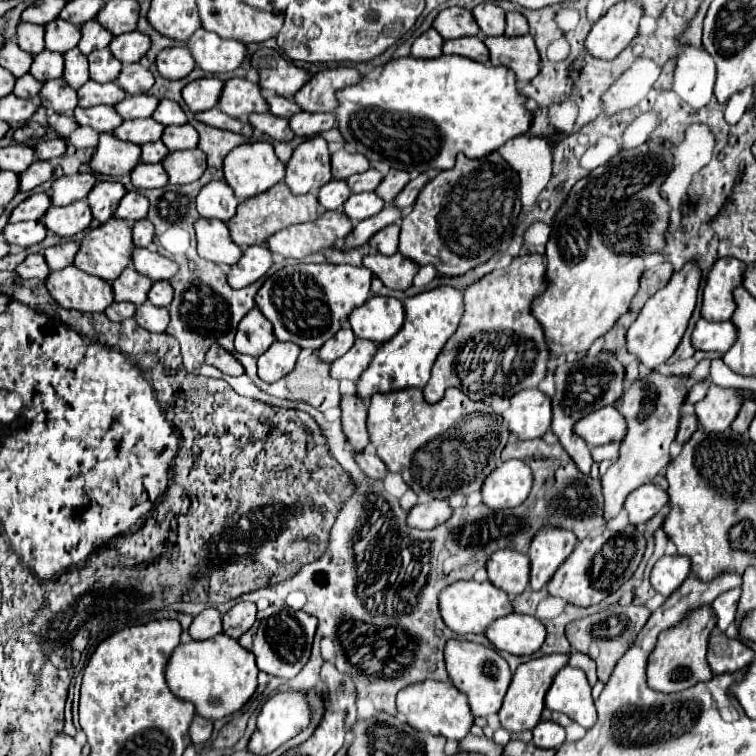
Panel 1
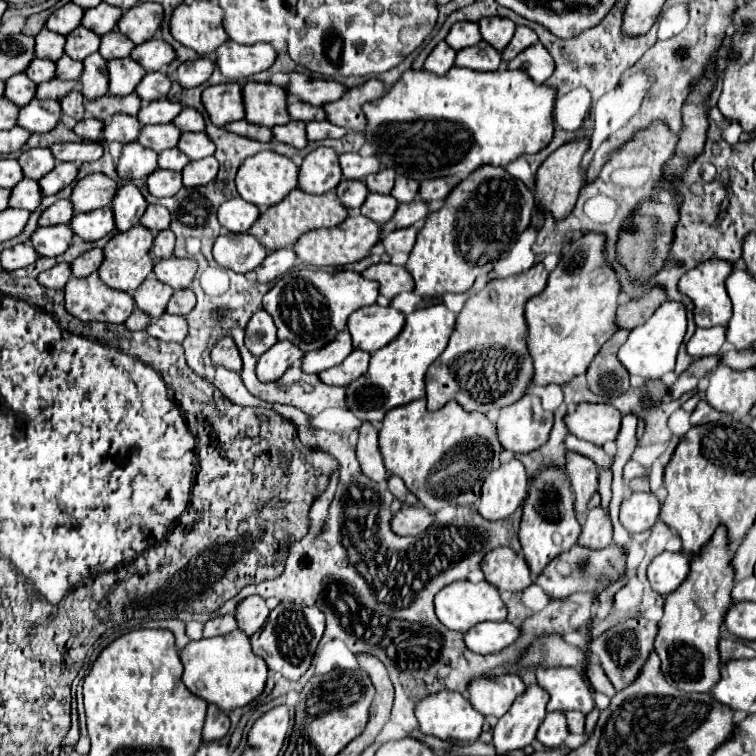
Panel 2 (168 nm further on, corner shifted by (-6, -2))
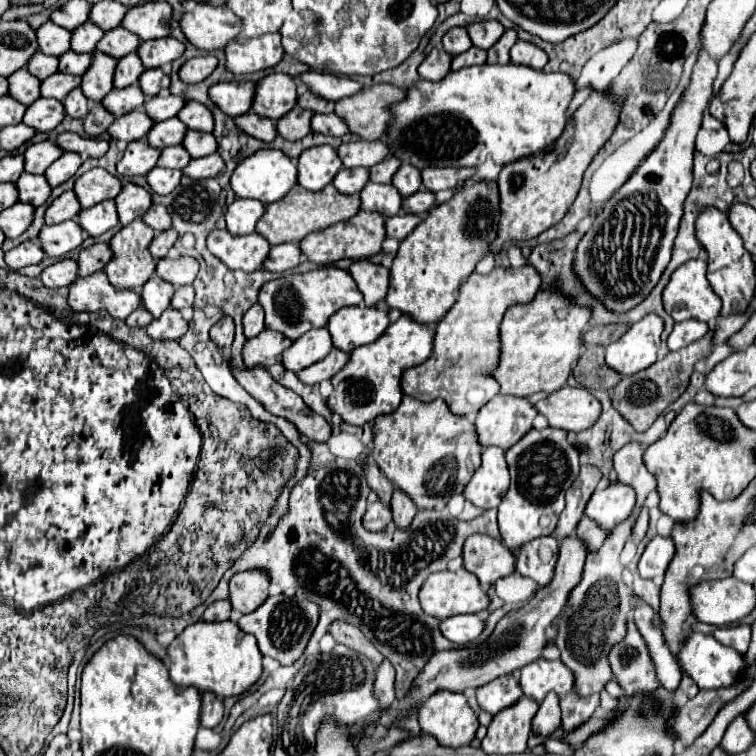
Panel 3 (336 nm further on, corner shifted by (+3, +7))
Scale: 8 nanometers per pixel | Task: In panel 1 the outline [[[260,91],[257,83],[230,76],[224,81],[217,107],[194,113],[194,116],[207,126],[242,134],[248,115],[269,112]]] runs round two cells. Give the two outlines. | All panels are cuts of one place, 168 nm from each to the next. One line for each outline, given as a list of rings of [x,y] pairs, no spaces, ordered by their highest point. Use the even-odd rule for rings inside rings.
[[[230,76],[224,81],[217,107],[225,114],[246,122],[250,114],[269,112],[260,91],[257,83]]]
[[[210,107],[210,110],[194,113],[194,116],[198,121],[207,124],[207,126],[220,128],[221,130],[229,130],[236,134],[242,134],[244,128],[246,128],[243,121],[225,114],[225,112],[220,111],[218,107]]]

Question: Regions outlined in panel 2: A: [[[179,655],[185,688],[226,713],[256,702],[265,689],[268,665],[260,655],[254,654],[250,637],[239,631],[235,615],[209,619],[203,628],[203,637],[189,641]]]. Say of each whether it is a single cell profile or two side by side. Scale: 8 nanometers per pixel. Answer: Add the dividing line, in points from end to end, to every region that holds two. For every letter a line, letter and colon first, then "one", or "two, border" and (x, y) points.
A: two, border (237, 629), (232, 629), (227, 633), (212, 637), (203, 637)

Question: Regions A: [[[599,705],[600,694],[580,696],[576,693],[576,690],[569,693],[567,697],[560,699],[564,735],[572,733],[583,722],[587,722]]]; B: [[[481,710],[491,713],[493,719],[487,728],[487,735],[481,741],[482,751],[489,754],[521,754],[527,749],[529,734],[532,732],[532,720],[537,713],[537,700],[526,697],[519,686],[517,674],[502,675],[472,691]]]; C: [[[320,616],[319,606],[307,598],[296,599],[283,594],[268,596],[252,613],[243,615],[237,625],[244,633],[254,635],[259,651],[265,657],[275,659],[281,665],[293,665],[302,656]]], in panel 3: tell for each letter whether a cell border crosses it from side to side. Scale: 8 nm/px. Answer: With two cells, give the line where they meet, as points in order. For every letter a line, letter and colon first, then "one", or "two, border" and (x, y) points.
A: one
B: two, border (523, 695), (509, 706), (492, 715)
C: one

